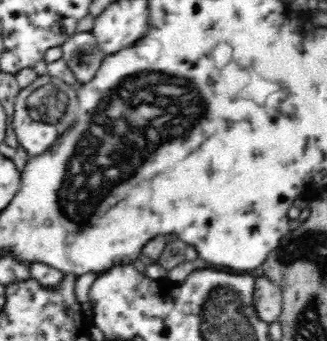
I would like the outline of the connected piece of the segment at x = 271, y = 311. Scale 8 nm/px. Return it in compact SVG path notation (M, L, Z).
M258 277L255 289L256 308L260 319L266 323L279 321L282 315L283 293L280 285L270 277Z

